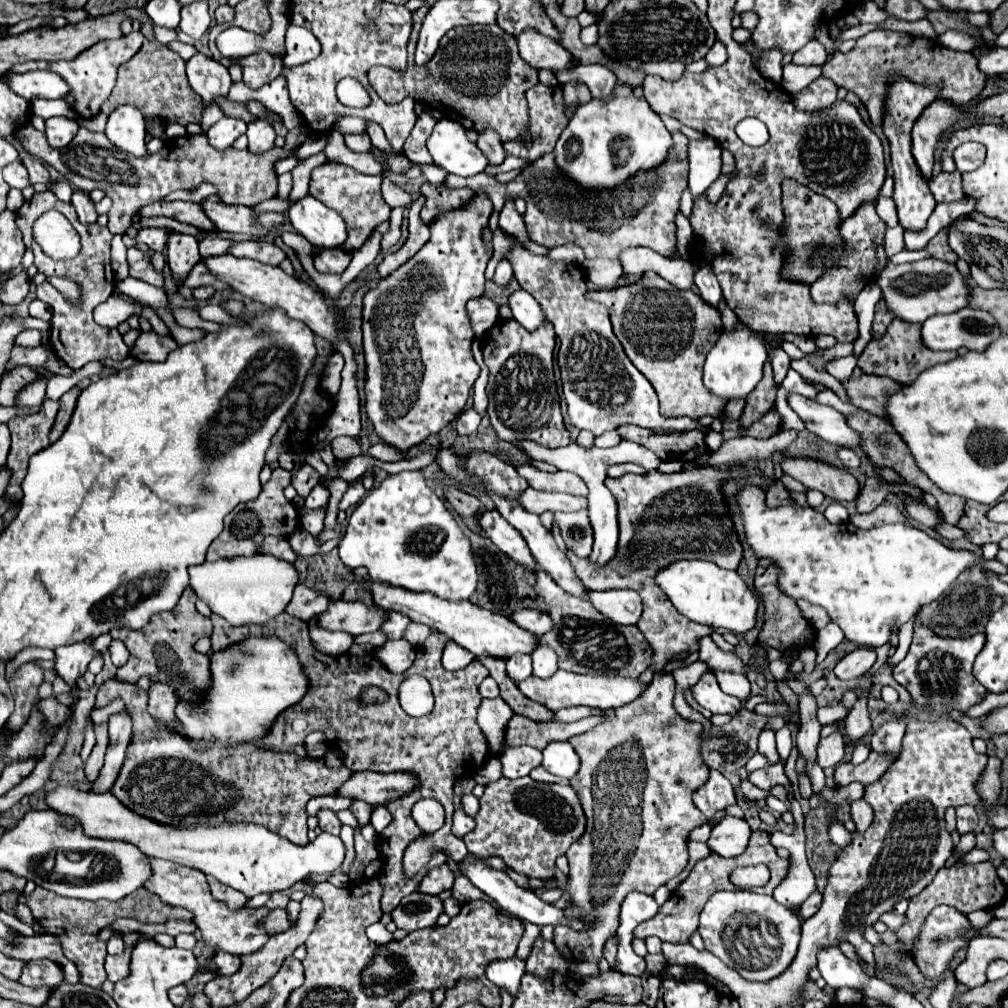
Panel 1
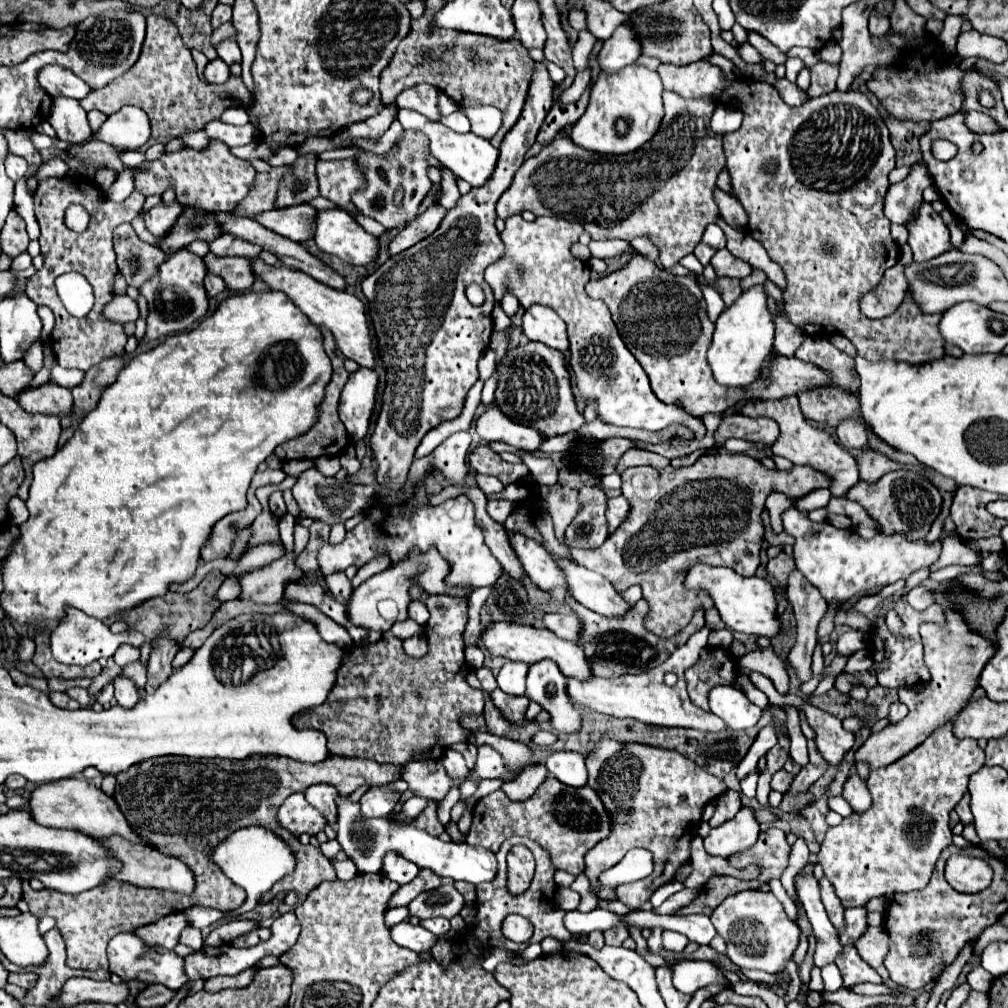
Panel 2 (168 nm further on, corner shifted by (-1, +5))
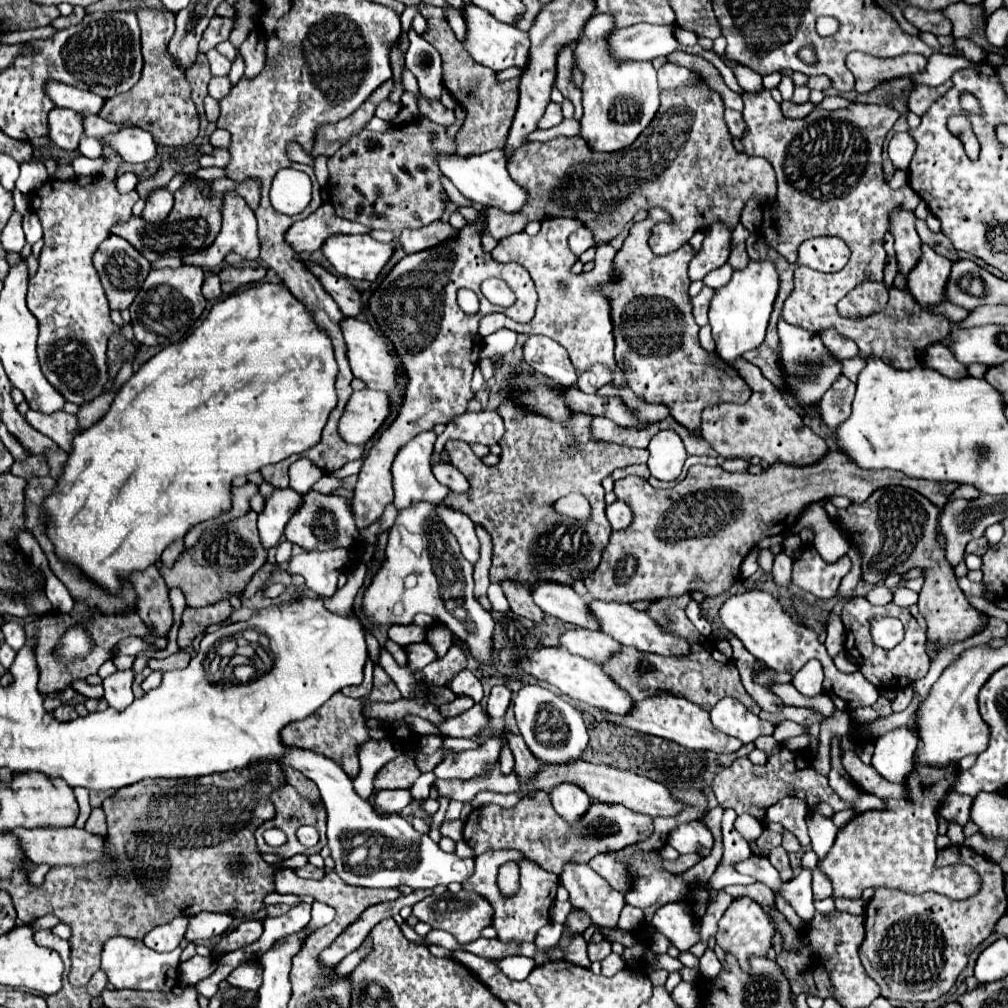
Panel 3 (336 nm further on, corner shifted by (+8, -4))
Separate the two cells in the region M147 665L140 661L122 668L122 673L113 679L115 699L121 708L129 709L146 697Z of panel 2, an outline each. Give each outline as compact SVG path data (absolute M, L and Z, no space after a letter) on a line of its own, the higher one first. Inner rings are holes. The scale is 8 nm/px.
M140 661L132 662L122 668L122 673L119 676L127 678L128 681L133 682L133 685L136 685L140 700L146 697L147 665Z
M117 675L112 683L115 688L116 702L121 708L133 708L140 701L136 685L133 685L133 682L128 681L127 678Z

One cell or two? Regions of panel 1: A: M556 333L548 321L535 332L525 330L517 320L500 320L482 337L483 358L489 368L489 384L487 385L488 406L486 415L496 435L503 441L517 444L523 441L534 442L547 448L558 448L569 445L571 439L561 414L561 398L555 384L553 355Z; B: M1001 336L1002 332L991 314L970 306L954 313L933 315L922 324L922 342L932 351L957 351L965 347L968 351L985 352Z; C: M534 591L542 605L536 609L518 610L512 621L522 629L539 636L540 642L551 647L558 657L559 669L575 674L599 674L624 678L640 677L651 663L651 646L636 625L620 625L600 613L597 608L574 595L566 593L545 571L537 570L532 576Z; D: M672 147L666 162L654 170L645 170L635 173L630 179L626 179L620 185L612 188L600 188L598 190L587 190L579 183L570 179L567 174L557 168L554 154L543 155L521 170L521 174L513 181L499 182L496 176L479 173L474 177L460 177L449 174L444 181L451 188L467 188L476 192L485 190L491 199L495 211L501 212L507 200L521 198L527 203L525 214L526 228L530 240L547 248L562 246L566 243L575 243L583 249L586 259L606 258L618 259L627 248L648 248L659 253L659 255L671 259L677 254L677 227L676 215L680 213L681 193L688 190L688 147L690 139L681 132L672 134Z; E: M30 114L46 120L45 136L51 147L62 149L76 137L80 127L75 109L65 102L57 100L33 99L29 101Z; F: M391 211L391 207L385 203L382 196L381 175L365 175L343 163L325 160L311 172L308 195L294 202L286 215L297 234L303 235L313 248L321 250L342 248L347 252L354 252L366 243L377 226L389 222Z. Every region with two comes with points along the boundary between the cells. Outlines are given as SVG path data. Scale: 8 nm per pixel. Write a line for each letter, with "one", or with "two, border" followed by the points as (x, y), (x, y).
A: one
B: one
C: two, border (542, 607), (550, 617), (553, 626), (540, 638)
D: one
E: two, border (75, 119), (63, 115), (53, 115), (46, 120)
F: two, border (308, 195), (316, 197), (333, 209), (345, 223), (347, 235), (342, 247)

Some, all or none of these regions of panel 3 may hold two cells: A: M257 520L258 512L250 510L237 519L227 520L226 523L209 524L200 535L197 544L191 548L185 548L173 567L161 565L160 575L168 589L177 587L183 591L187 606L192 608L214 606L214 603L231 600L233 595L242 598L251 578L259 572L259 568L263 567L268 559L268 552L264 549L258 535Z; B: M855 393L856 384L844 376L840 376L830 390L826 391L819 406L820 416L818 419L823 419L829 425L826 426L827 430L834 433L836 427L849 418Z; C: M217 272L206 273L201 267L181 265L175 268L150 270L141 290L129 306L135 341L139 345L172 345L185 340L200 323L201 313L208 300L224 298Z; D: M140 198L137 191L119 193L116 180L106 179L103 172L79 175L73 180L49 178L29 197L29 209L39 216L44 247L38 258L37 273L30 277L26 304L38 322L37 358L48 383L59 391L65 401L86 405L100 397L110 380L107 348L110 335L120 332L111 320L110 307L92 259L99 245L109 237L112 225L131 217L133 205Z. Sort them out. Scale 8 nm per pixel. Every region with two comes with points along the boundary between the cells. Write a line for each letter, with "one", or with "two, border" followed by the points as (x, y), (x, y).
A: one
B: one
C: two, border (207, 273), (201, 285), (202, 295), (207, 300)
D: one

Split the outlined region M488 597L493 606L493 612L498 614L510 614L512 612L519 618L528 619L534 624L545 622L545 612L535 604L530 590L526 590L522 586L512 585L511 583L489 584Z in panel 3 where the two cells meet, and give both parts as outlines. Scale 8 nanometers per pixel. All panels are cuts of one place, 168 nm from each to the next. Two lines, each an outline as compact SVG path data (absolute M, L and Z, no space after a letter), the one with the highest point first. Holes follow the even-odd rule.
M503 583L501 589L507 597L512 613L518 615L519 618L528 619L528 621L534 622L534 624L545 622L546 614L535 604L530 590L526 590L522 586L512 585L511 583Z
M489 584L488 588L489 602L493 606L492 611L498 614L510 614L507 597L504 595L501 585Z

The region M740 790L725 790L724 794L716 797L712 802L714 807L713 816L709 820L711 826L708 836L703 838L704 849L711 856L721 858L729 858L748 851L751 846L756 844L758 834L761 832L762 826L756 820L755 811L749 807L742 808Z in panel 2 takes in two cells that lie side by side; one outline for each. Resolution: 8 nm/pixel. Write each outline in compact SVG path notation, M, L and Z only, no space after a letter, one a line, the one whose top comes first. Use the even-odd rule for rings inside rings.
M725 790L724 794L716 797L712 802L714 807L713 816L709 820L709 825L711 828L715 826L720 826L720 824L724 823L725 820L729 820L736 816L739 810L741 810L741 798L740 798L740 790Z
M741 807L734 818L711 828L708 836L703 838L704 849L711 856L727 859L740 852L748 851L756 844L762 829L754 815L753 809Z

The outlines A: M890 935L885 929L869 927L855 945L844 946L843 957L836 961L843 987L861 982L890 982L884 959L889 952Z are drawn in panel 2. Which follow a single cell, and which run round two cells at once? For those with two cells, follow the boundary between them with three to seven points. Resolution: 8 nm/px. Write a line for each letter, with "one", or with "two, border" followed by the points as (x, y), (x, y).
A: two, border (855, 945), (857, 953), (884, 981)

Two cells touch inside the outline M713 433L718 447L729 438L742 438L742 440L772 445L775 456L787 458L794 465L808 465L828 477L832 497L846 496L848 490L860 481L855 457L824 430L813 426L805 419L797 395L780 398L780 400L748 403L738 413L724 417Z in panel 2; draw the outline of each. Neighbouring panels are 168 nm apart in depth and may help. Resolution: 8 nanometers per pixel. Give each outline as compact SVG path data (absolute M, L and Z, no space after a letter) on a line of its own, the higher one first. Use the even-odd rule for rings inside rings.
M797 395L780 398L780 400L760 400L746 404L739 413L751 417L767 417L779 424L779 436L772 445L773 454L787 458L794 465L808 465L828 477L830 493L833 496L846 496L848 490L860 481L860 472L855 457L849 450L835 442L824 430L809 423L800 409Z
M738 412L724 417L713 433L718 447L729 438L773 445L779 436L779 424L772 418L751 417Z

